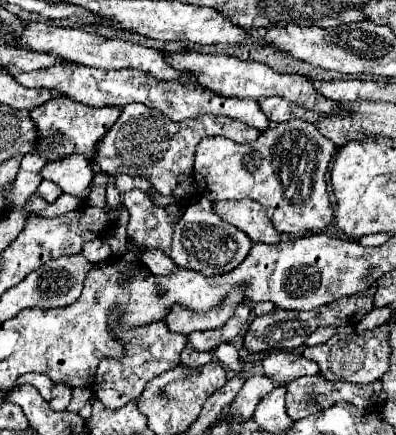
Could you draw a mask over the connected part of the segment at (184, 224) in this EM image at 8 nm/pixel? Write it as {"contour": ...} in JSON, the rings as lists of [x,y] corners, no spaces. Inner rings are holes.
{"contour":[[[198,198],[184,208],[178,224],[174,226],[170,258],[180,268],[190,268],[202,274],[224,274],[234,270],[248,256],[250,248],[252,242],[242,230],[222,222],[212,212],[212,204],[206,198]]]}

